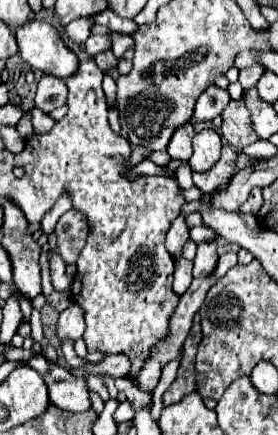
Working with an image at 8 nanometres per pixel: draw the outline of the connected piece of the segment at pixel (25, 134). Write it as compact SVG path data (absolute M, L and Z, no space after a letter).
M25 111L25 115L21 117L21 121L17 123L17 131L23 139L29 139L33 135L33 125L31 125L31 113Z

